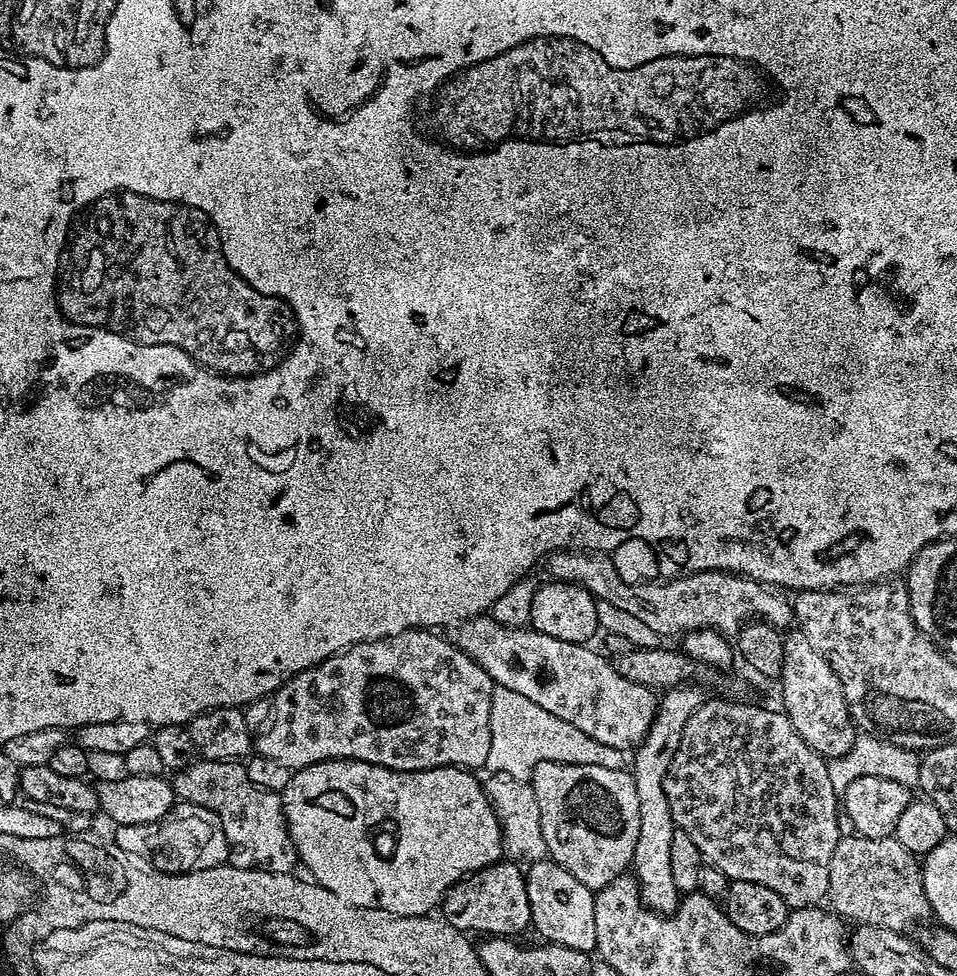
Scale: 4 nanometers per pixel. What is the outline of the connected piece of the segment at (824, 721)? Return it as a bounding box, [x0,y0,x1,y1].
[778,630,858,762]

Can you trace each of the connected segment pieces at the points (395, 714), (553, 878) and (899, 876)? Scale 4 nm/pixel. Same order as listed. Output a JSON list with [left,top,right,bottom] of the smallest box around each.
[[254,630,493,772],[524,858,596,954],[826,834,931,934]]

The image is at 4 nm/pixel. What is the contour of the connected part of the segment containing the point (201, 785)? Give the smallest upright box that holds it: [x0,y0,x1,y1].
[170,758,298,874]

